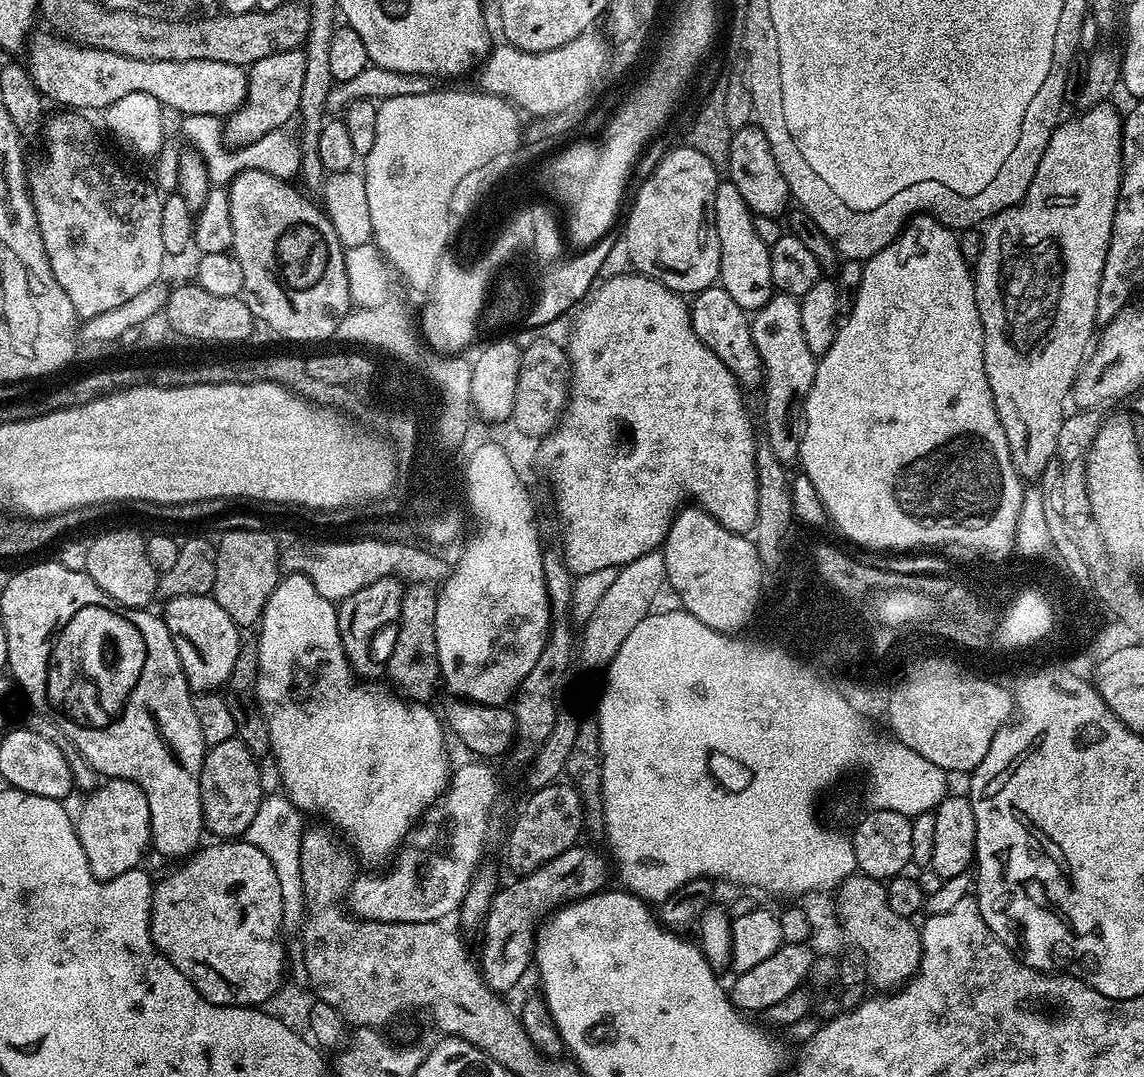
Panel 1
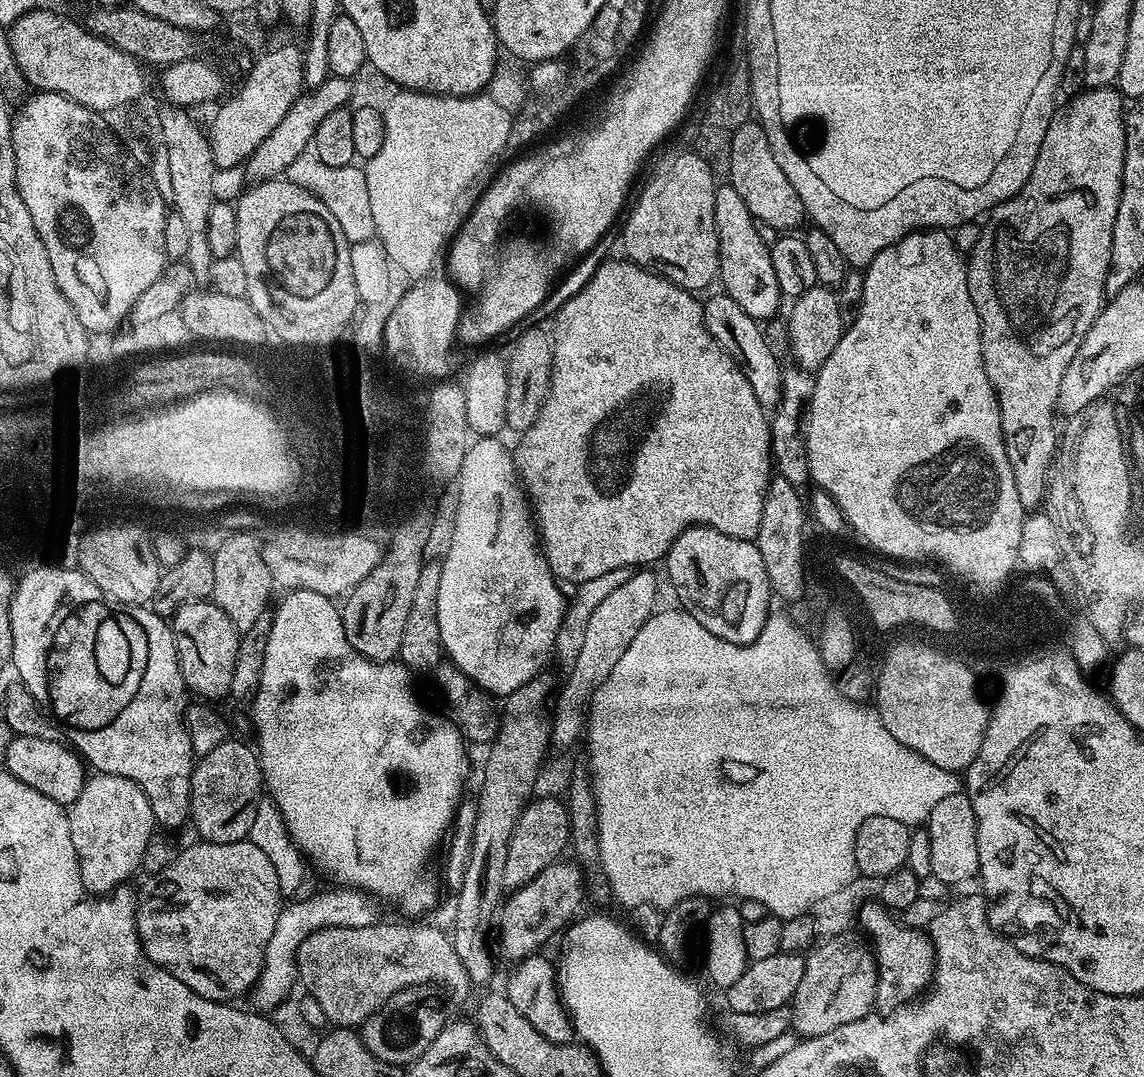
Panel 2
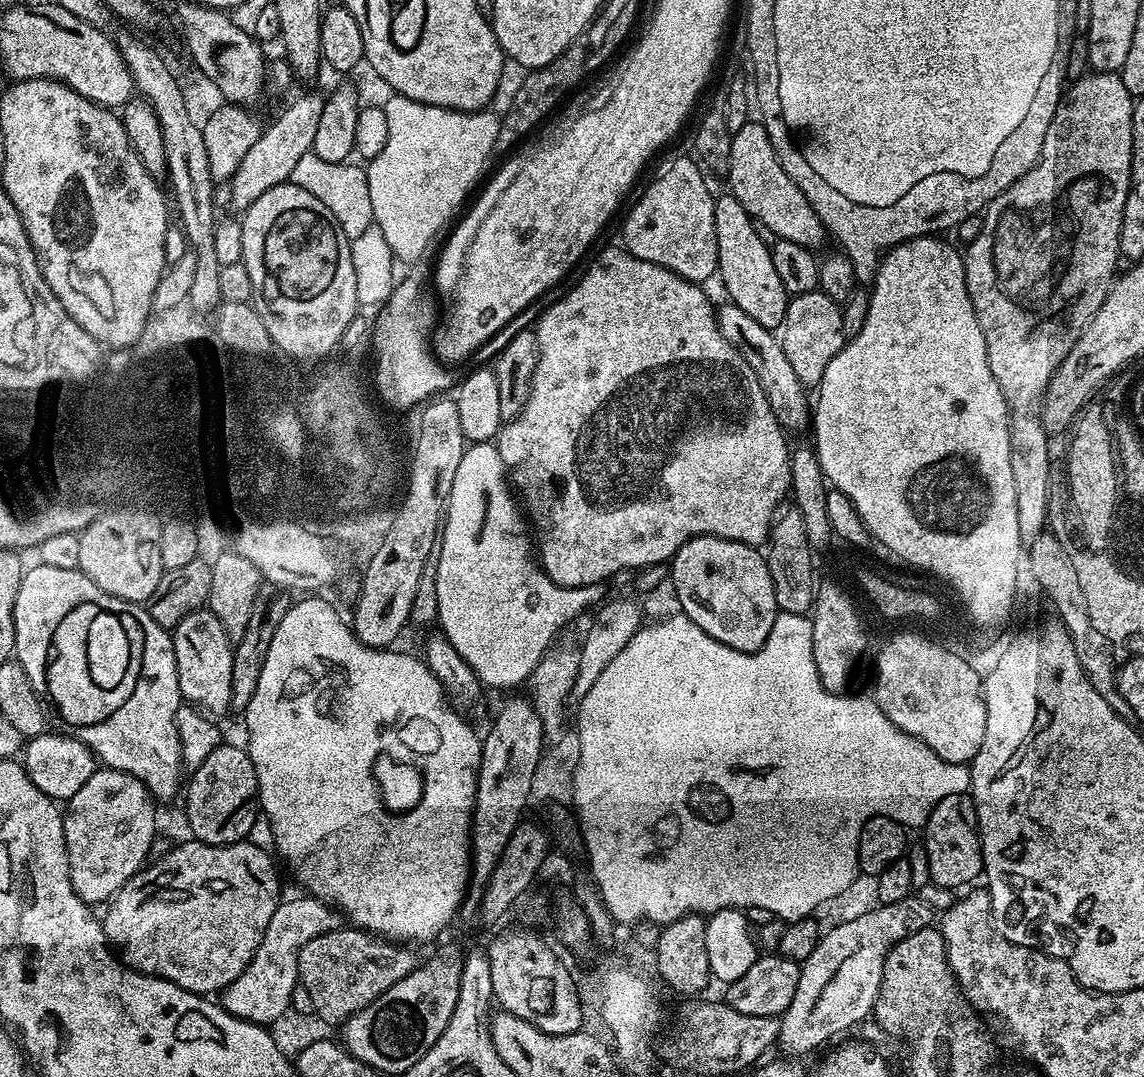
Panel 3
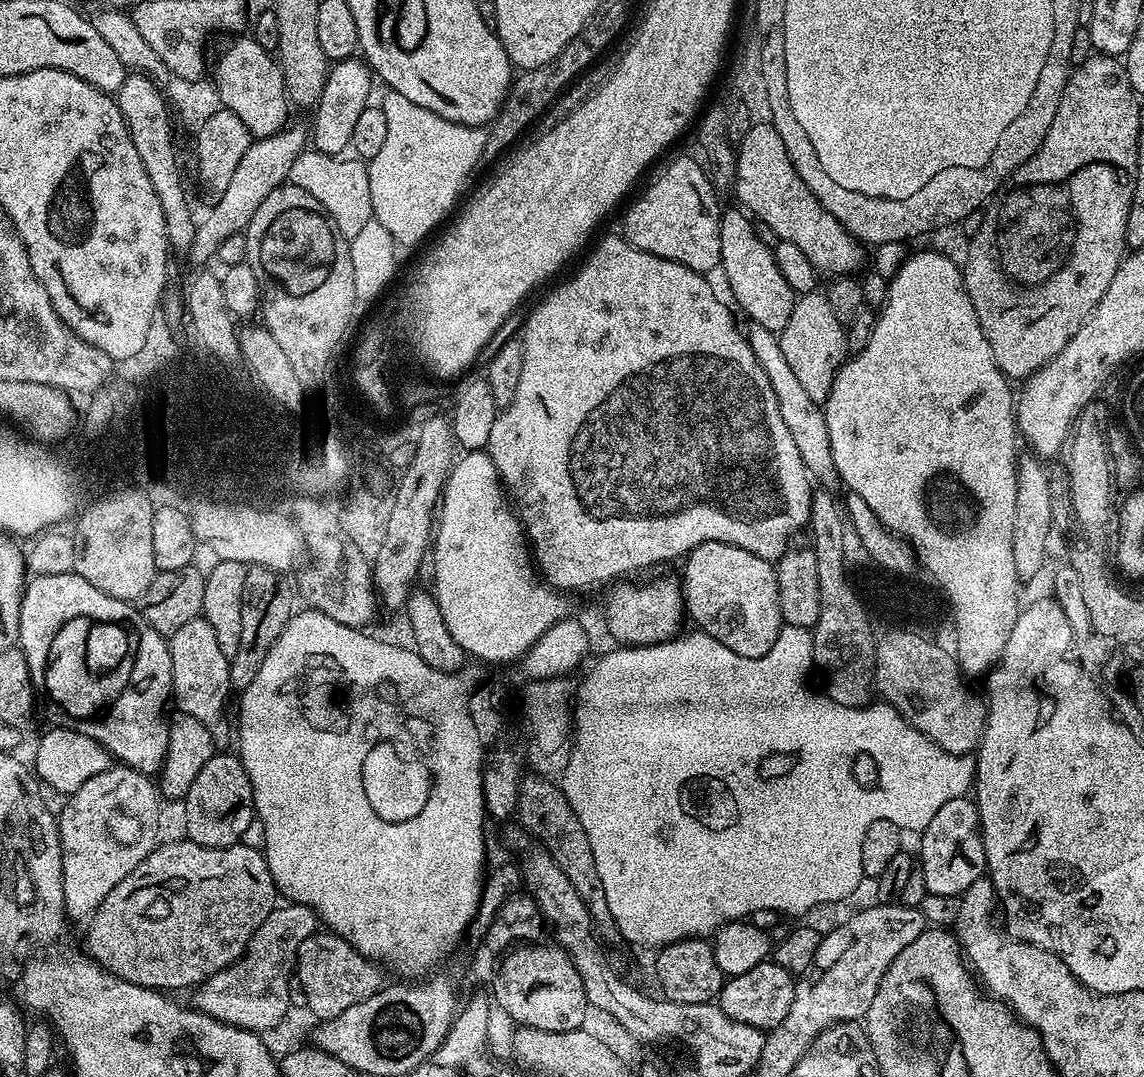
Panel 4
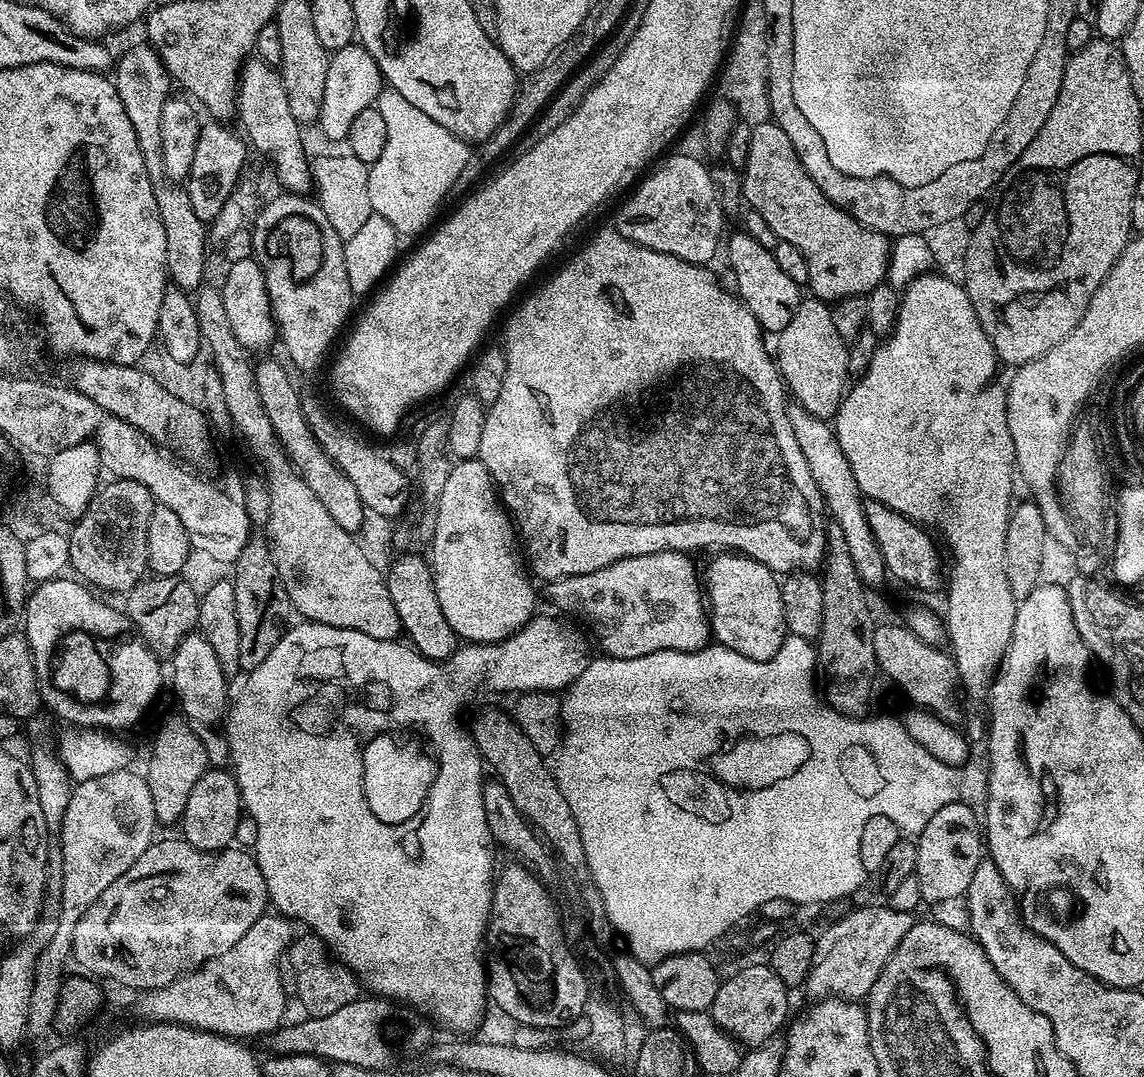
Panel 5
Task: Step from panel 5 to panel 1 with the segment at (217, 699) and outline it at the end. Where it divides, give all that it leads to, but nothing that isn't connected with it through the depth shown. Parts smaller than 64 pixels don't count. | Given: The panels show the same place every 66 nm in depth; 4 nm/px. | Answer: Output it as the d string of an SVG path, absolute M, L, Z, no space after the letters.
M212 594L176 596L163 607L162 619L170 630L174 650L178 650L182 670L188 679L188 687L196 694L223 689L234 670L234 662L238 662L242 647L241 629L230 618L230 614L226 614L222 606L218 606L216 597Z

